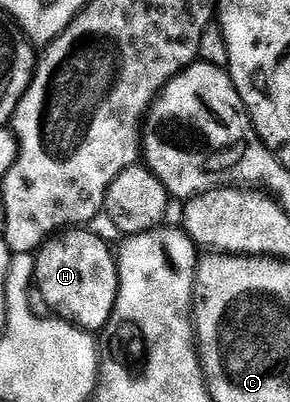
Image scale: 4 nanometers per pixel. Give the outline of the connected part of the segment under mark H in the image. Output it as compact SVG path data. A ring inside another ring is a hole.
M75 226L51 237L35 256L33 279L58 319L92 334L102 333L113 314L119 293L116 253L95 232Z

